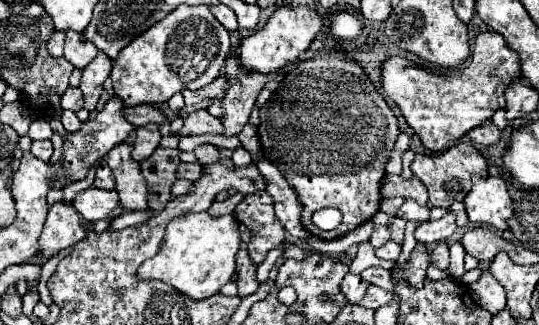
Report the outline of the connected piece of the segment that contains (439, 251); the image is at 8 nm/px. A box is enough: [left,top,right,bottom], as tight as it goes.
[430,243,448,271]

